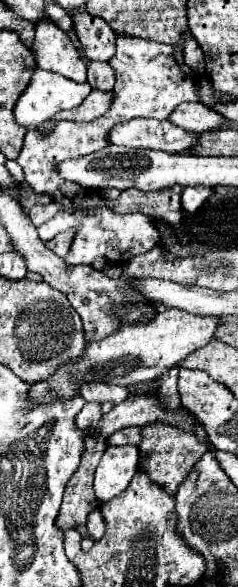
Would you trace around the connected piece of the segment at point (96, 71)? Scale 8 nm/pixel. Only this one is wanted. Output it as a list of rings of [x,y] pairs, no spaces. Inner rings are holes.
[[[89,61],[87,63],[89,71],[87,71],[87,81],[91,87],[95,89],[103,89],[103,91],[111,91],[115,85],[115,73],[113,67],[109,63],[103,61]]]

